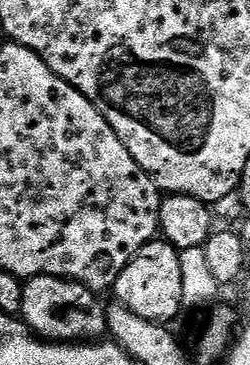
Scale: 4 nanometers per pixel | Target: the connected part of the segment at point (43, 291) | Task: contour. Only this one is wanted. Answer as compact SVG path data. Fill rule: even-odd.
M31 277L22 286L21 320L33 336L51 343L90 343L106 333L106 305L99 294L62 277Z

